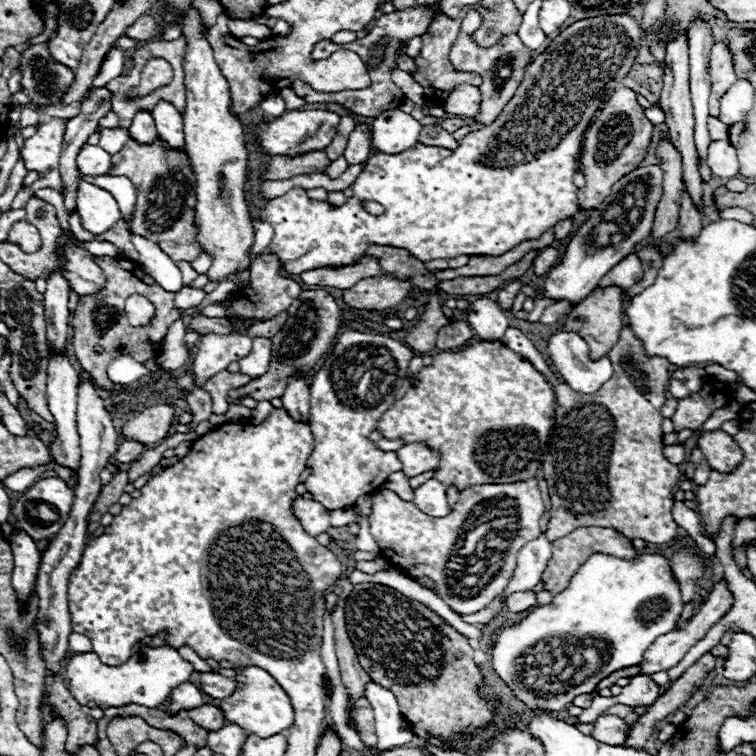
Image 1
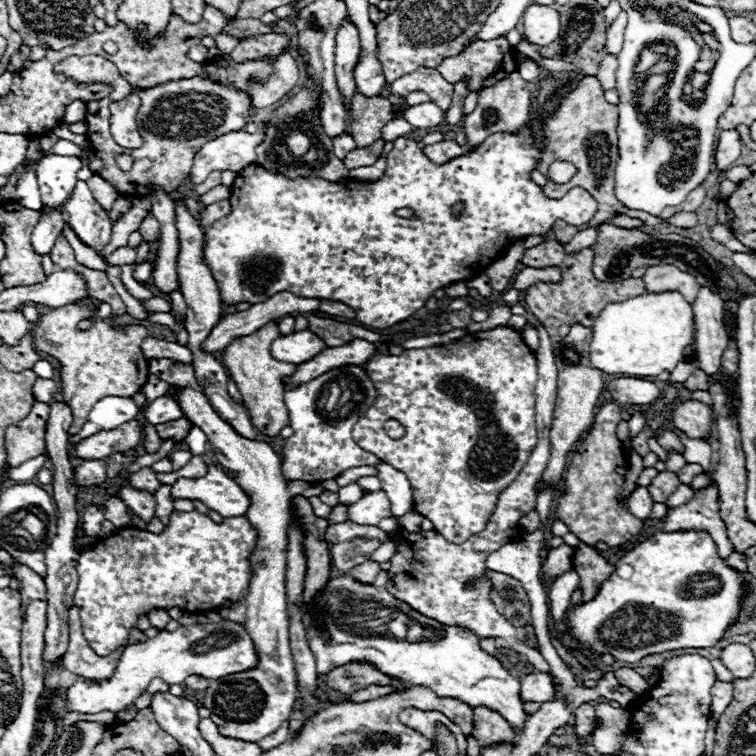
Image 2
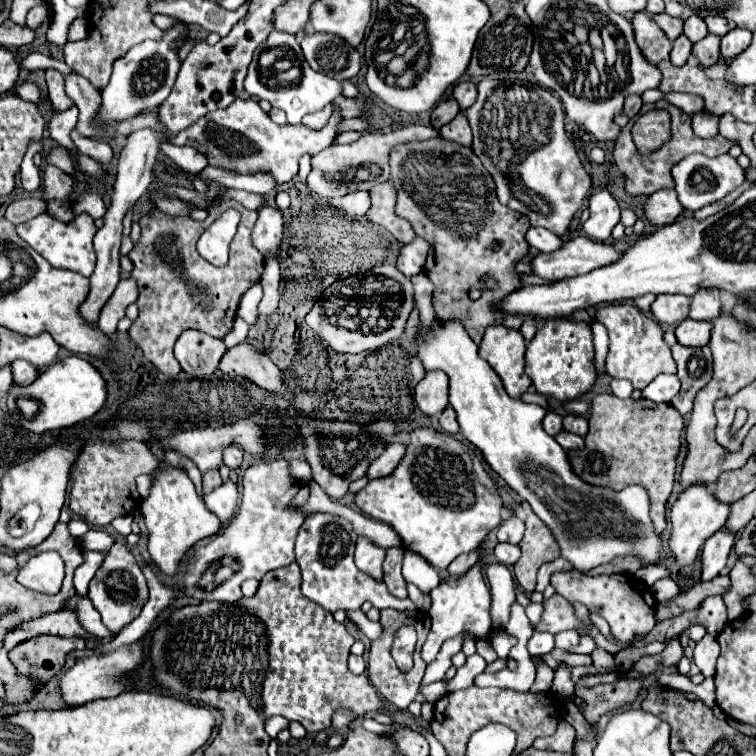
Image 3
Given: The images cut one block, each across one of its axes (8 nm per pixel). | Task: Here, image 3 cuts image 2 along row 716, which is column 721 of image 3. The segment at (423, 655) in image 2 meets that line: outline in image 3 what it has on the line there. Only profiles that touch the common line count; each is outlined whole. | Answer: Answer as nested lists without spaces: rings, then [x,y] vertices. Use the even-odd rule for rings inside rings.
[[[694,484],[688,490],[684,490],[676,504],[672,506],[670,512],[670,522],[672,522],[672,534],[670,534],[670,542],[668,548],[672,552],[672,556],[676,558],[676,562],[680,566],[690,566],[694,564],[694,560],[700,556],[702,544],[714,534],[718,532],[718,528],[722,528],[726,524],[726,518],[730,514],[730,506],[722,504],[714,498],[714,494],[710,492],[710,486],[704,484]]]

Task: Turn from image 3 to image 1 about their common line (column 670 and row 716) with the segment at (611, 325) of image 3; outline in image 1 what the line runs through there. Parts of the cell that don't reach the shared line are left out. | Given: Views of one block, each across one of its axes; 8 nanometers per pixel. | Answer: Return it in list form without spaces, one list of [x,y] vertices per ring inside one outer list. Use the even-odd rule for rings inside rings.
[[[366,698],[358,700],[356,704],[356,712],[354,712],[354,718],[358,722],[358,734],[362,738],[362,742],[372,748],[376,744],[376,734],[374,734],[374,716],[372,716],[372,708],[368,704]]]

